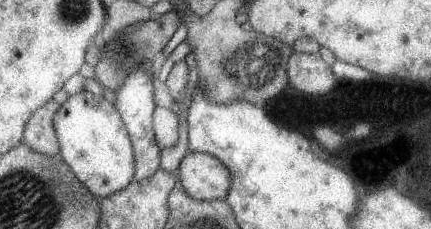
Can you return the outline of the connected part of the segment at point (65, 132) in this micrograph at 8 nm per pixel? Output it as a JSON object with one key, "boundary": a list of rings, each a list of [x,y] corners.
{"boundary":[[[85,90],[70,95],[66,102],[60,105],[60,110],[56,114],[56,128],[60,137],[60,157],[94,196],[103,199],[114,192],[124,190],[135,179],[135,147],[122,114],[109,96],[96,95]]]}

